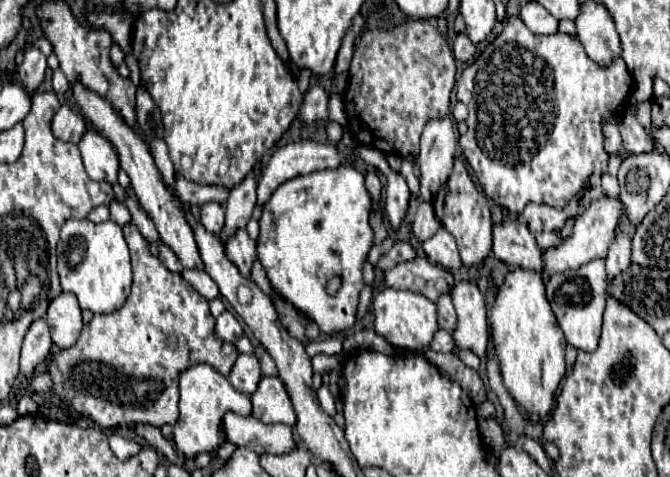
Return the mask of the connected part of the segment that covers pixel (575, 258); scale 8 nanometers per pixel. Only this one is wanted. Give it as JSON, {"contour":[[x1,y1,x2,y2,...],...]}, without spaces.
{"contour":[[603,196,601,200,593,202,581,216,575,218,571,234,567,238,563,238,557,246,547,248,541,254,543,266,541,266,539,274,543,276,543,280,549,280,551,276,555,276,559,272,565,272,565,270,581,268,583,264,587,264,587,262,591,262,595,258,605,258,607,248,609,248,609,244,613,240,613,234,615,234,619,216,621,216,621,200,611,200,611,198]]}

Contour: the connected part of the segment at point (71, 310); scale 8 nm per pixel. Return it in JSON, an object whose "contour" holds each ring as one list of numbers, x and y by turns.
{"contour":[[63,292,61,296,57,296,49,304,45,320,49,324,53,344,59,350,71,348,77,342,81,328,83,328,83,322,81,322,81,310,79,310,77,298,73,294]]}

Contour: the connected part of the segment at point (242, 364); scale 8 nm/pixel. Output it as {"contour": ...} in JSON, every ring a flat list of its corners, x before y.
{"contour":[[239,354,231,374,229,374,229,382,233,384,235,390,251,396,257,388,261,380,261,368,259,368,259,360,255,354]]}

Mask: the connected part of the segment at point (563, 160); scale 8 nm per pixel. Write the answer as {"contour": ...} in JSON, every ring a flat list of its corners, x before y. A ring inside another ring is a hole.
{"contour":[[507,18,505,24,503,24,503,32,483,50,483,54,473,62,469,64,459,80,457,80,457,98,469,108,469,118,467,118,467,134,463,134,459,138,459,144,461,144,461,150,467,158,467,162,471,164,479,184,483,186,485,194,499,206,507,208,511,214,521,214,525,204,527,202,539,202,539,204,549,204,553,208,563,208,577,192,579,188,583,186,583,182,587,180,589,174,595,174,599,170,605,170,607,168,607,162,609,162,609,154,605,152,603,148,603,134,601,134,601,124,605,118,617,114,617,104,619,104,619,114,621,114,621,108,623,108,623,100,627,98,627,94,633,90,633,80,631,80,631,74,627,72,627,66,621,58,617,58,609,68,601,68,597,66,583,50,583,46,579,44,577,38,573,36,567,36,567,34,551,34,551,36,537,36,533,32,527,30,527,26,519,20,519,18]]}

